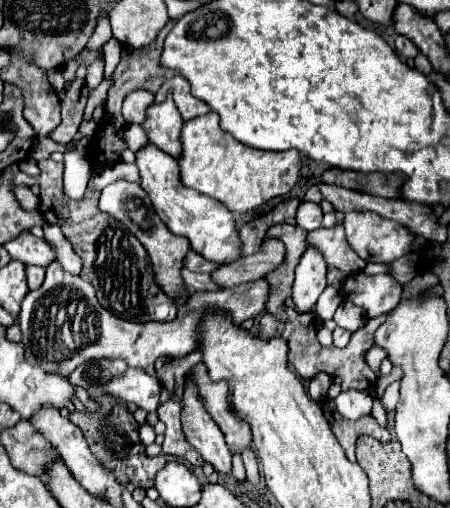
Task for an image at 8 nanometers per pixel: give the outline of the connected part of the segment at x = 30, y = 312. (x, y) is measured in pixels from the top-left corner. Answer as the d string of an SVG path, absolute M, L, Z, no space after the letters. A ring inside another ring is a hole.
M54 261L46 269L42 287L36 291L28 291L28 295L24 297L18 325L22 329L22 343L26 347L28 363L48 373L56 373L68 379L78 365L88 363L90 359L124 359L128 367L138 367L144 369L148 375L154 375L154 361L158 357L184 357L196 349L198 323L204 309L228 309L234 323L240 325L242 321L264 311L270 291L272 289L266 277L262 277L258 281L250 281L232 289L192 293L192 297L178 307L178 315L172 321L132 323L118 319L110 311L106 311L98 303L94 287L88 281L62 271L60 263Z

